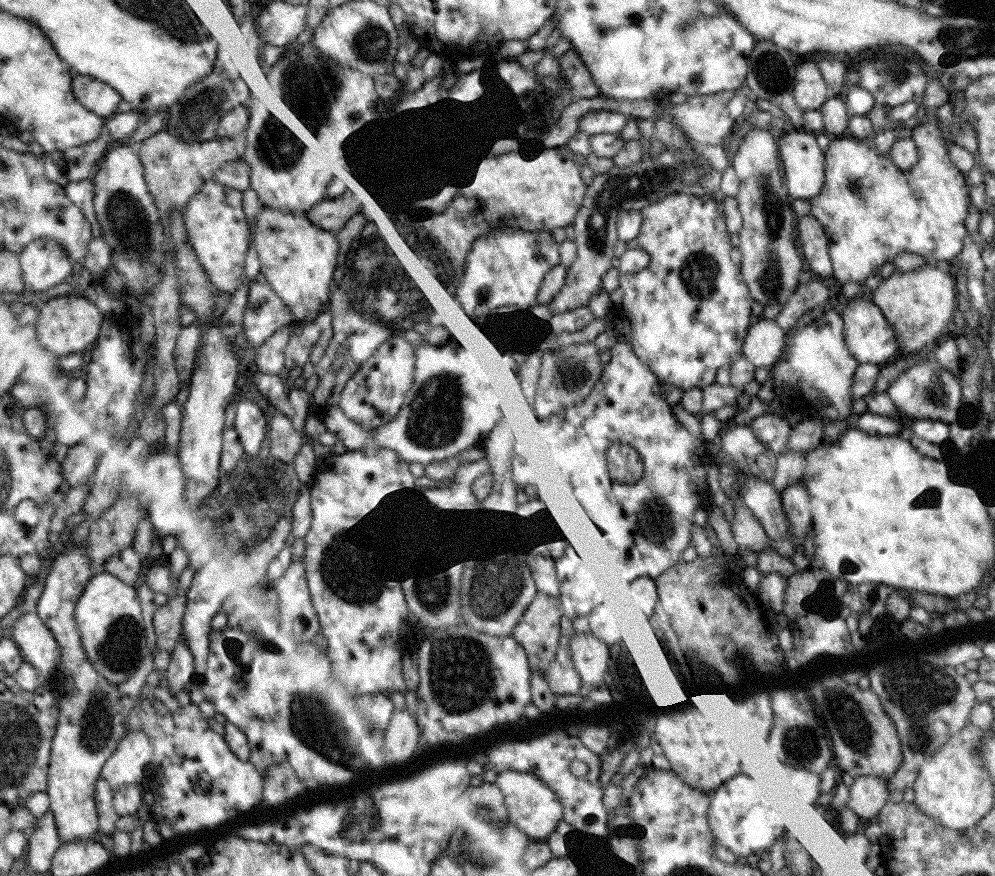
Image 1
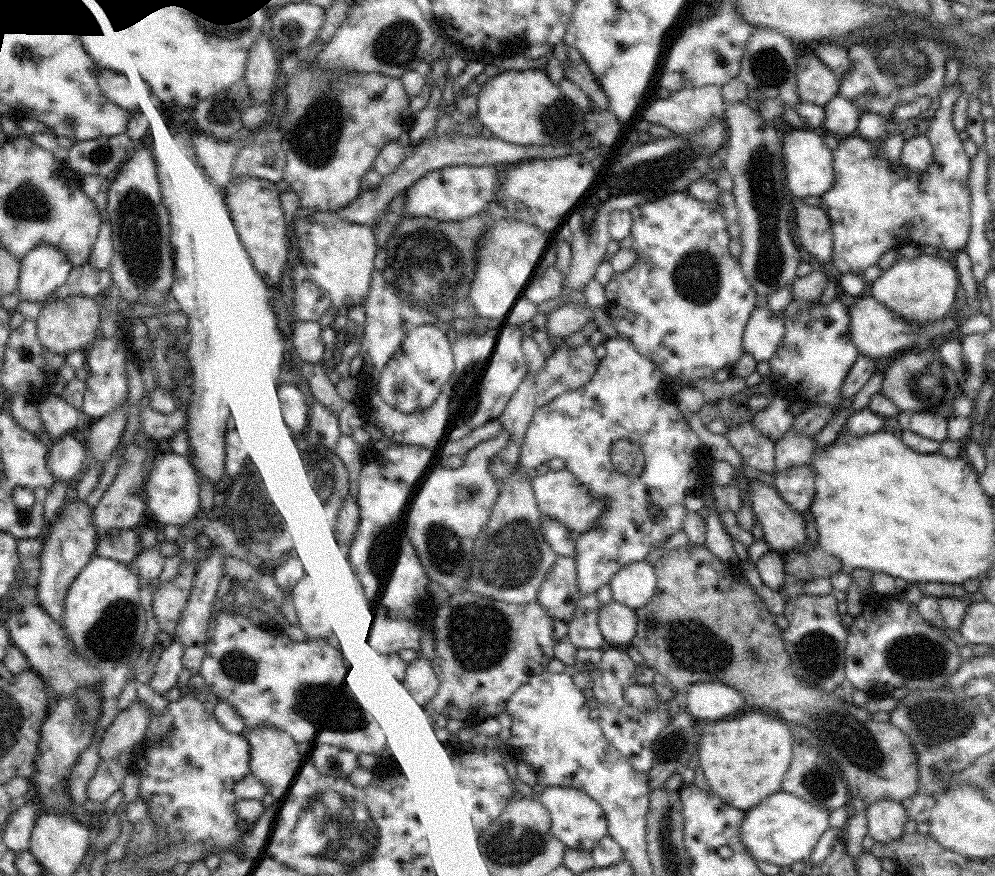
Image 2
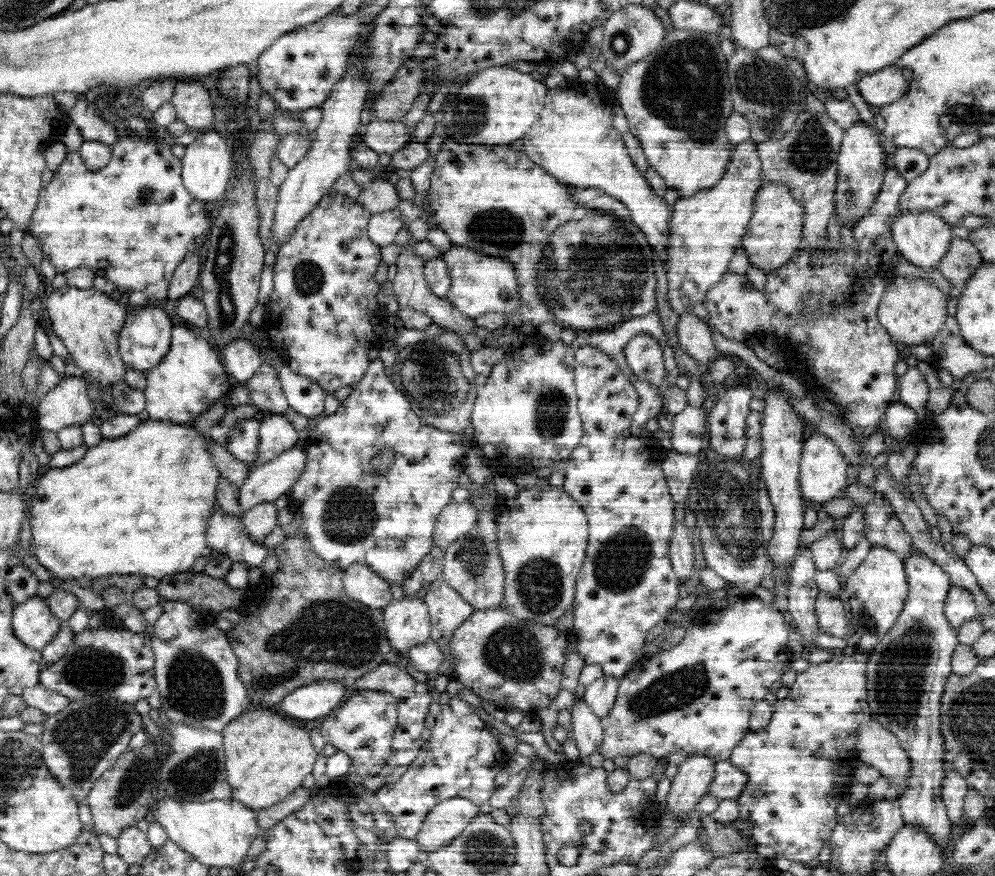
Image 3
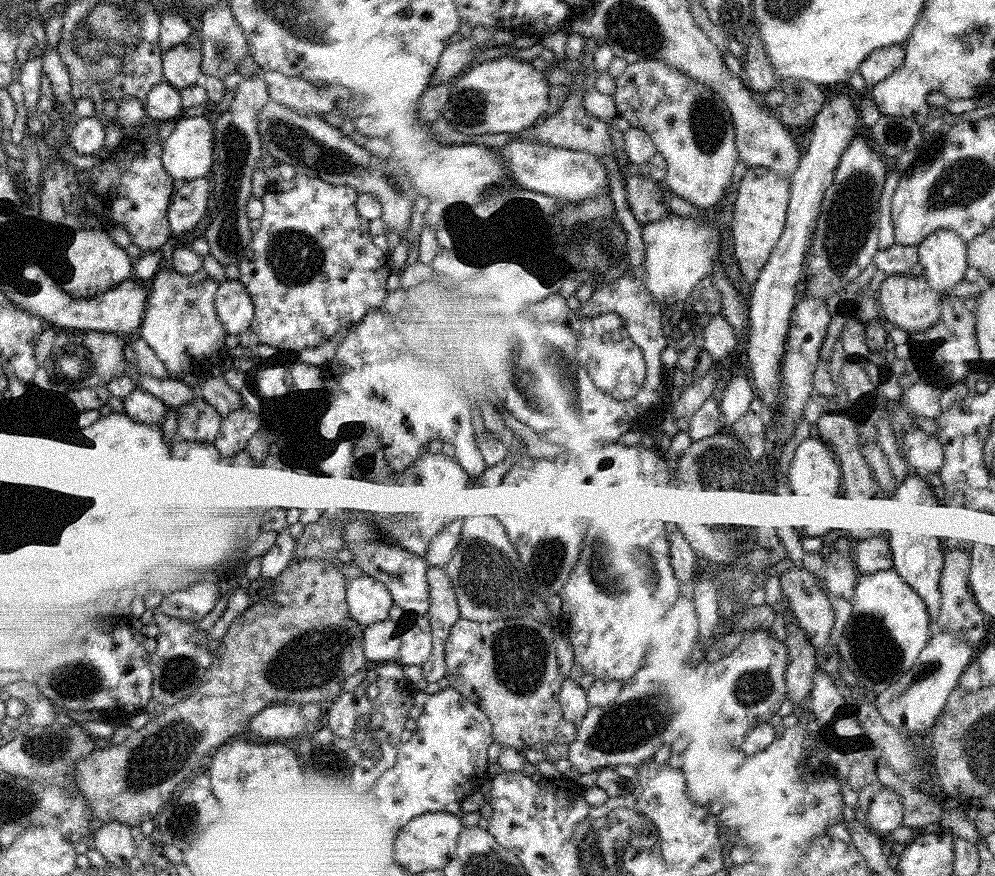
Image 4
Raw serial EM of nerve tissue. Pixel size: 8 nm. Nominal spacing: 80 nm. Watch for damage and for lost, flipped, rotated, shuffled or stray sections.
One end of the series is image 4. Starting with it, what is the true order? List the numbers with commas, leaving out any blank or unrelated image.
4, 2, 1, 3

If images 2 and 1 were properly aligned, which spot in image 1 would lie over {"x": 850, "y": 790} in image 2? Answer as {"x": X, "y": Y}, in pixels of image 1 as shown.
{"x": 833, "y": 759}

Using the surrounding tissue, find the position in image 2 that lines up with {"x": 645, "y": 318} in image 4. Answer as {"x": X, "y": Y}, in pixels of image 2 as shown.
{"x": 380, "y": 326}

